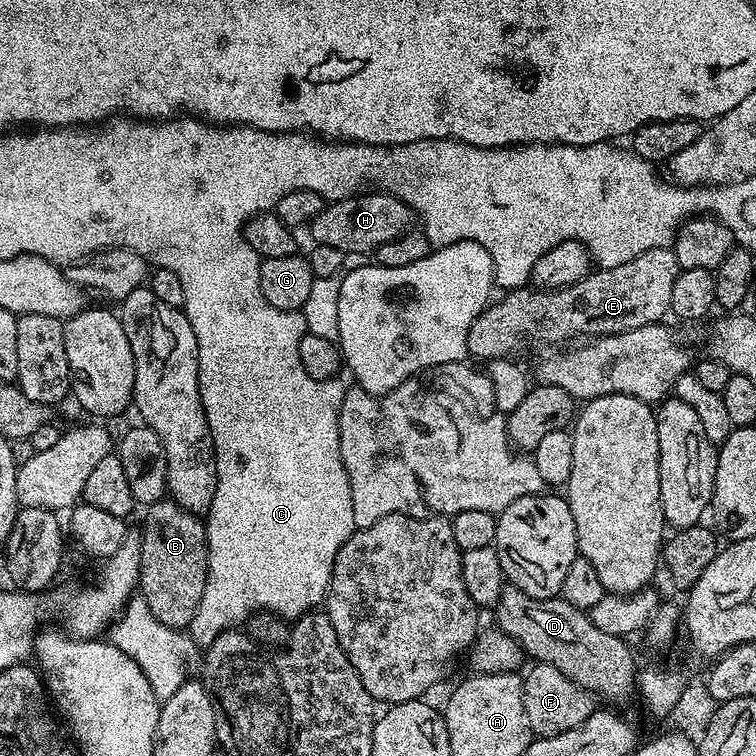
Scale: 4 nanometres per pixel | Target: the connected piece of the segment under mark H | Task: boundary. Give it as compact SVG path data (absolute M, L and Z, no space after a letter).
M372 190L369 196L352 194L347 198L337 198L325 203L322 214L318 214L310 225L312 240L317 244L337 247L342 252L362 251L375 253L382 242L397 240L414 224L412 207L391 193L383 190Z

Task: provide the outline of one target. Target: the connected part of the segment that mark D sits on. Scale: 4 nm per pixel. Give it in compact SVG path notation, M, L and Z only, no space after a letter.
M505 586L494 615L500 631L515 638L533 661L562 670L566 678L591 692L593 697L600 699L601 696L620 704L637 695L638 667L628 649L629 641L622 636L606 634L606 630L598 630L585 609L570 606L570 602L559 598L530 598L530 594L522 590Z

